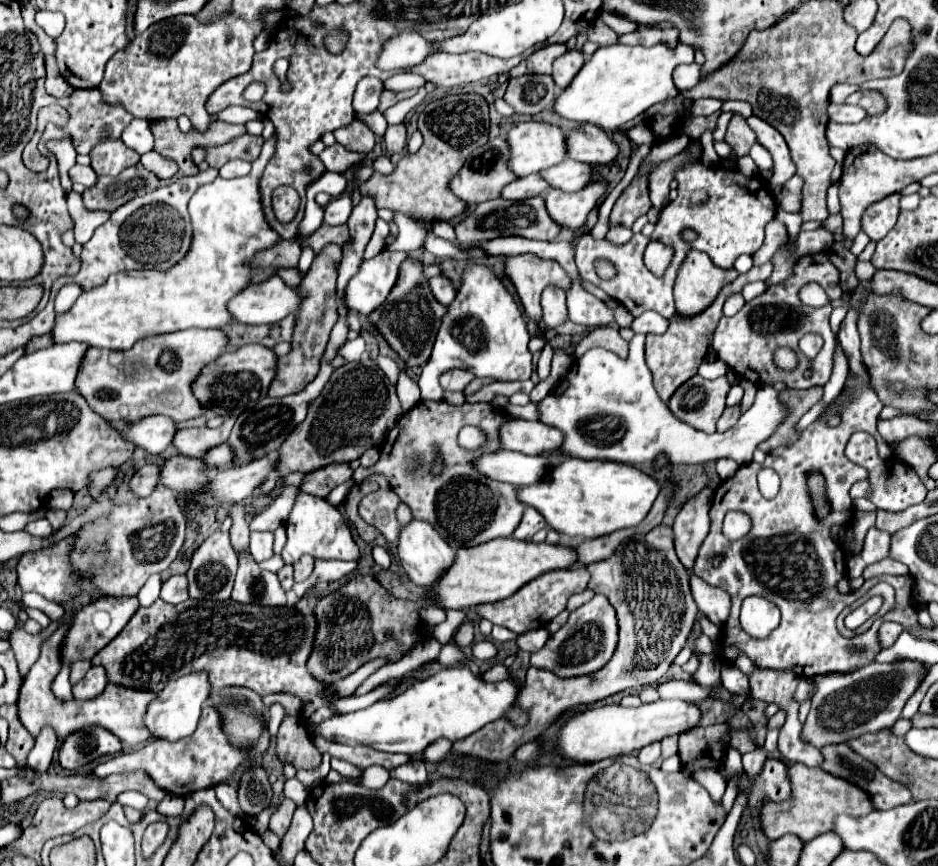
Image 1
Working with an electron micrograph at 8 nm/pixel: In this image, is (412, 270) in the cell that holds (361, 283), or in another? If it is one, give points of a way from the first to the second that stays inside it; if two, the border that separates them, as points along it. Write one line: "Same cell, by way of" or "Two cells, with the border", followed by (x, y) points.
Two cells, with the border (368, 316), (385, 302), (389, 293), (391, 293), (391, 289), (393, 289), (397, 282), (400, 266), (410, 258), (411, 254)

